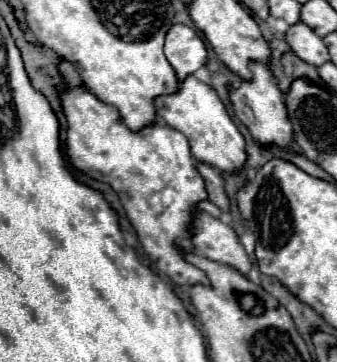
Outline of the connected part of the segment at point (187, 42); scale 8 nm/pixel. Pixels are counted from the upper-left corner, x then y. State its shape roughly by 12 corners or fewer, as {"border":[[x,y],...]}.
{"border":[[192,27],[168,29],[164,55],[178,79],[206,63],[204,41]]}

